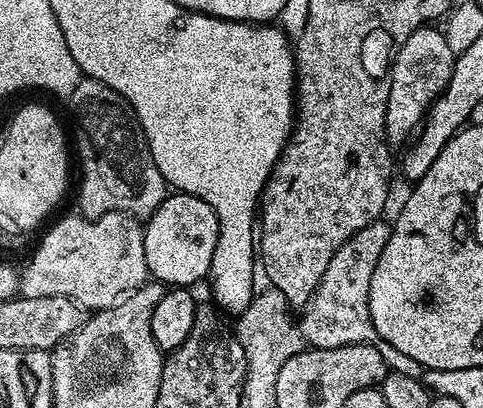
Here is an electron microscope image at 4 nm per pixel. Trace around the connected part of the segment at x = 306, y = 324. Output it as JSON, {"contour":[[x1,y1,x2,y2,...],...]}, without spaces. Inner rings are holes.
{"contour":[[378,221,355,232,341,248,331,257,327,265,327,273,312,288,313,296,305,307,301,319,299,315,299,330,302,339,310,348,338,349,340,346,356,343,376,344,383,361,389,371,402,371,407,377,421,379,423,368,419,361,399,353,395,345,387,345,387,341,377,338,377,330,371,321,369,308,369,290,371,289,371,273,375,273,375,265,379,265,379,253,383,253,383,245,389,240,390,224]]}

